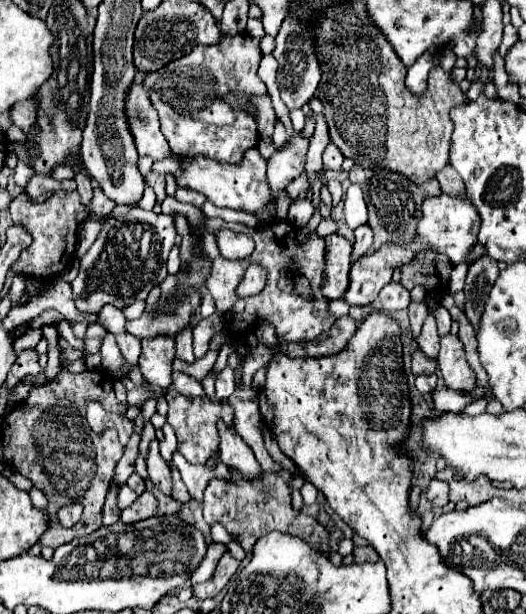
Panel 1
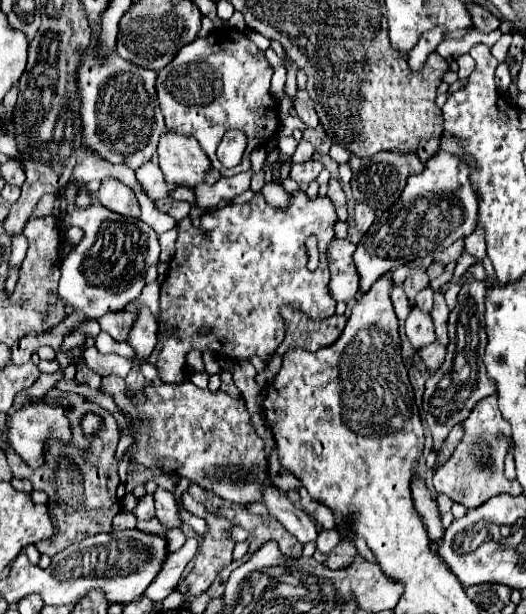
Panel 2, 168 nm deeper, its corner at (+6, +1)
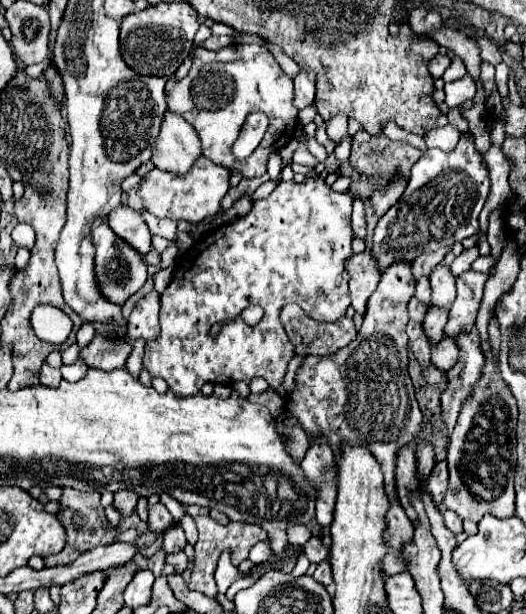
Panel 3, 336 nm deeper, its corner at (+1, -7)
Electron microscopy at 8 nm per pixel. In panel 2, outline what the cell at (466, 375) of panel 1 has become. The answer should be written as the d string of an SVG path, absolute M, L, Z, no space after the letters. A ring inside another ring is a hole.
M436 291L436 305L434 305L434 309L432 309L430 315L432 315L434 327L436 327L436 339L444 347L448 347L448 313L450 313L450 309L448 309L444 297Z

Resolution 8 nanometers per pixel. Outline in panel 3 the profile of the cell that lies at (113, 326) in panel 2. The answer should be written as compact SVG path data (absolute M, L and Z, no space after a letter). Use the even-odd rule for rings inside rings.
M95 335L93 341L79 351L79 359L87 367L113 371L125 367L129 351L131 351L129 341L109 341L109 337L105 335Z

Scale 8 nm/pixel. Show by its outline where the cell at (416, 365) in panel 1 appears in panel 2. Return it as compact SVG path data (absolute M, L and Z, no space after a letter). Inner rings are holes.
M434 341L432 345L422 347L422 349L418 351L418 357L424 361L424 365L428 367L428 371L440 369L440 365L442 365L442 361L444 361L444 355L446 355L446 349L444 349L444 345L440 345L438 341Z

